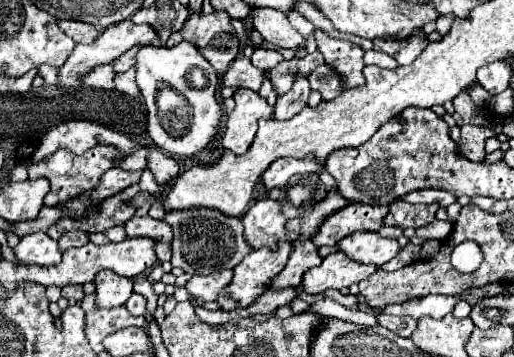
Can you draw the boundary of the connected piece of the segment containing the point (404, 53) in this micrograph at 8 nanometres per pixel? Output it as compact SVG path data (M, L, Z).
M416 28L416 36L410 36L408 40L372 40L372 42L374 50L392 56L400 66L412 64L416 56L428 46L428 38L422 28Z

